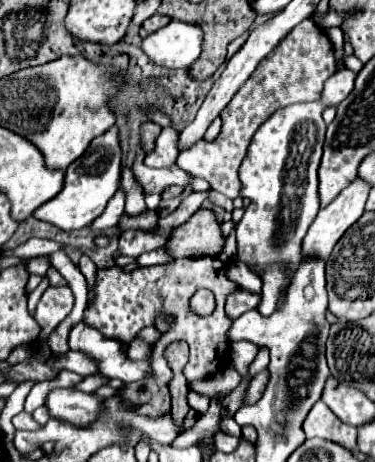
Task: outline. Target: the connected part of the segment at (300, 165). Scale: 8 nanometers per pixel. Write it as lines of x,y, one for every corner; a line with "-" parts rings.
343,67
326,80
319,100
278,109
256,131
248,147
240,165
240,181
244,185
240,195
250,197
250,205
236,225
236,239
238,259
258,277
262,277
268,267
282,265
290,281
302,261
302,237
320,207
318,167
326,133
322,111
346,99
354,87
356,75

